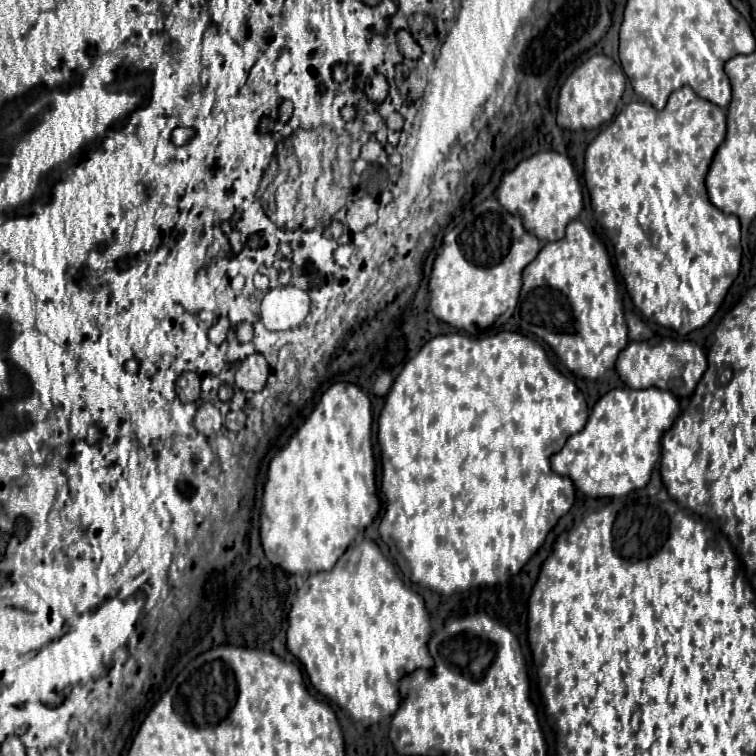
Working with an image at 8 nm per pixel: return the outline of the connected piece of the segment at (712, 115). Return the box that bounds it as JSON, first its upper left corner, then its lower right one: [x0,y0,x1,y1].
[584,85,740,335]

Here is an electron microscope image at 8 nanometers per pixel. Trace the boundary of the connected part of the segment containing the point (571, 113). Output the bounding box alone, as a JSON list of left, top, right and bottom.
[556,55,626,129]

